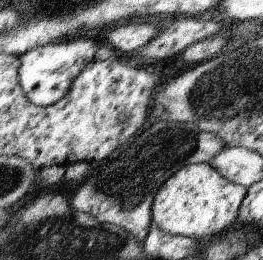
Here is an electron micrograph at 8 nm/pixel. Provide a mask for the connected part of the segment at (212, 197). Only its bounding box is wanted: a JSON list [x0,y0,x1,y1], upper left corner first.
[151,163,246,243]

